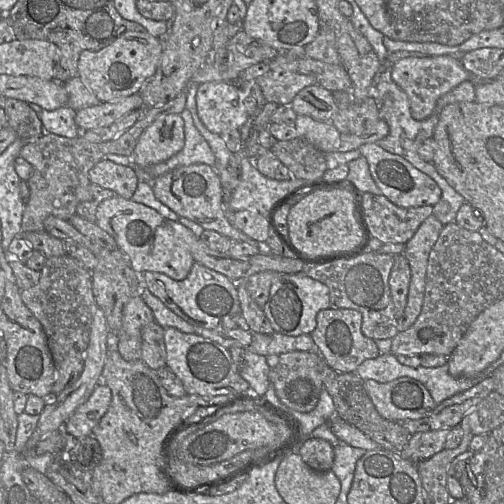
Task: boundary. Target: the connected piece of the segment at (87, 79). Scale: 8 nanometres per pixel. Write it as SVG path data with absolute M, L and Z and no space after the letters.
M128 31L101 50L83 50L78 61L78 76L101 102L117 101L140 92L145 82L155 74L162 52L163 38L155 37L147 31Z

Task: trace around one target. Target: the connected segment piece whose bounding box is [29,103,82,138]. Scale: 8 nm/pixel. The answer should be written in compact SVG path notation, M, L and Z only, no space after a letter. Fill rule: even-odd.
M29 103L42 121L45 132L54 133L68 138L77 137L82 130L77 126L76 110L62 106L55 110L47 110L36 103Z

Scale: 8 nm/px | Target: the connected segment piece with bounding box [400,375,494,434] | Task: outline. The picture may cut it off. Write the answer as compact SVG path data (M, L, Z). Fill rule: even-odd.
M492 375L480 377L471 388L436 405L426 417L400 423L410 434L451 429L460 425L464 416L492 391L494 391Z

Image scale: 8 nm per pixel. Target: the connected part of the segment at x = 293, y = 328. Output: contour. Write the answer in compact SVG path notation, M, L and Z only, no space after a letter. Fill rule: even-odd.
M304 272L278 274L271 285L269 298L262 307L274 331L289 336L311 334L317 324L317 313L327 308L330 308L328 287Z

